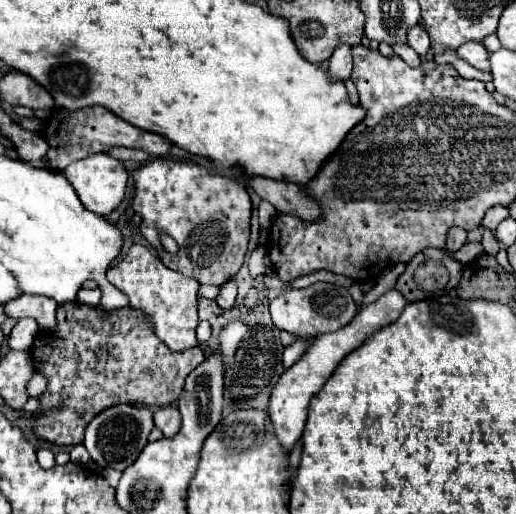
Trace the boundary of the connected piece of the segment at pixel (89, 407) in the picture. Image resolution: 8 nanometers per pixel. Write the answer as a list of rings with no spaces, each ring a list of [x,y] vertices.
[[[79,303],[61,305],[57,313],[57,323],[59,327],[55,333],[39,333],[31,347],[35,369],[49,379],[47,391],[43,393],[43,397],[39,397],[43,411],[37,415],[35,433],[43,437],[45,441],[51,441],[57,445],[81,443],[83,431],[89,425],[91,417],[95,417],[95,413],[101,413],[103,409],[111,405],[143,403],[143,405],[167,407],[175,403],[179,399],[187,373],[191,373],[191,369],[205,359],[201,347],[187,349],[187,351],[167,349],[155,337],[155,333],[151,333],[151,325],[145,319],[141,319],[141,313],[135,313],[133,309],[127,309],[127,307],[101,313],[99,307],[89,307]]]

